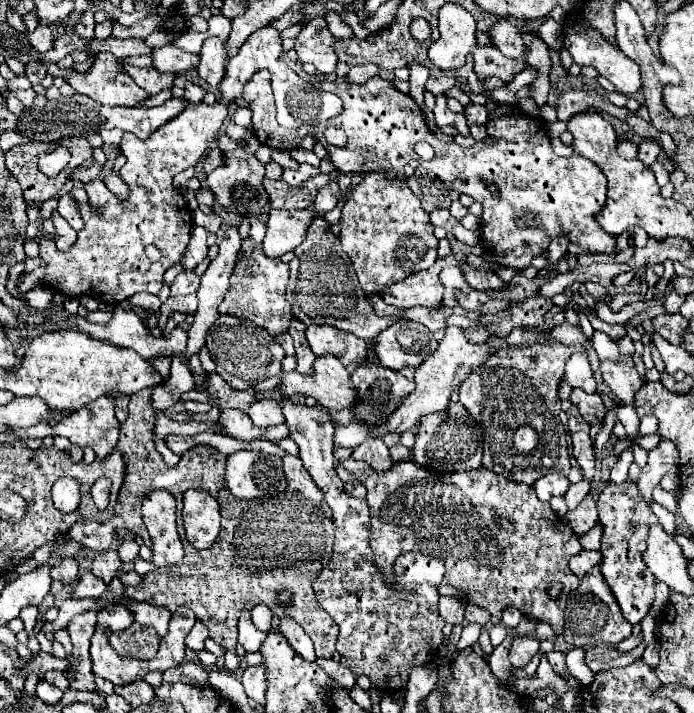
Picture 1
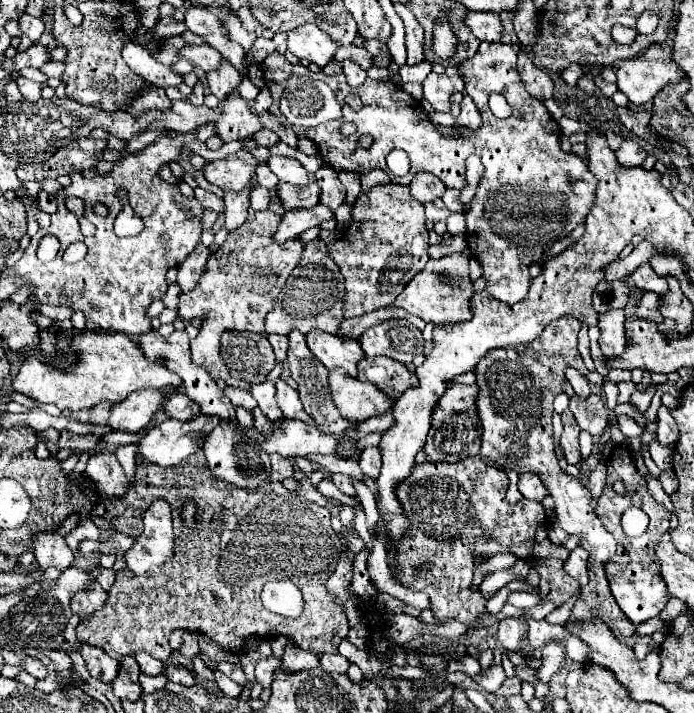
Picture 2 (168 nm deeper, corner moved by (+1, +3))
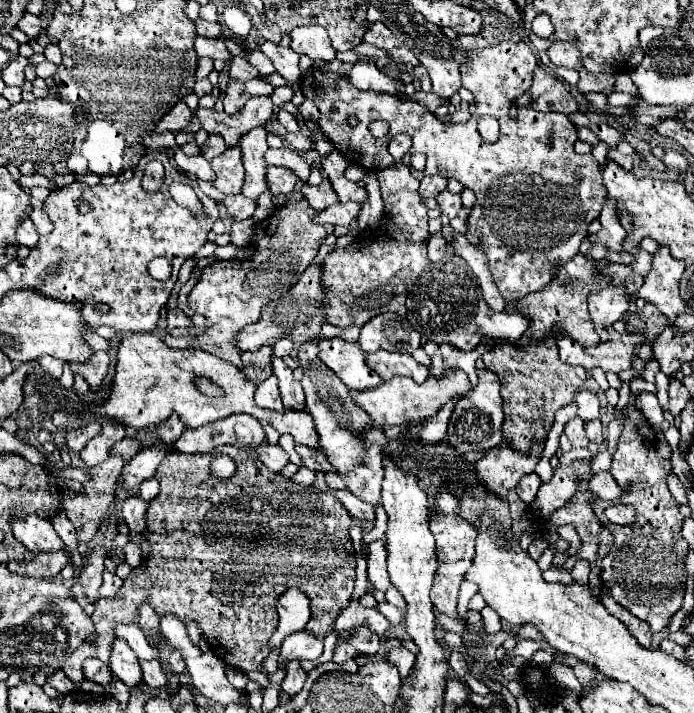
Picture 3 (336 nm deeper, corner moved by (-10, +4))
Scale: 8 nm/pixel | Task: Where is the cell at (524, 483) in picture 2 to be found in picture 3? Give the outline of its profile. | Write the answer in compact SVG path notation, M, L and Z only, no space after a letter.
M528 474L528 476L524 476L522 480L520 480L520 484L516 486L516 494L520 496L520 500L524 502L524 504L532 504L534 500L536 500L536 494L538 494L538 488L540 488L540 478L538 478L538 474Z

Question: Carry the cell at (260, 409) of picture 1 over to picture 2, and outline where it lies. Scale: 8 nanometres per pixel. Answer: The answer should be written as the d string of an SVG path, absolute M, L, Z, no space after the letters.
M263 381L259 385L251 385L251 395L253 395L253 399L259 405L259 409L263 411L263 415L269 421L283 419L283 413L277 407L277 401L275 401L275 385L271 381Z

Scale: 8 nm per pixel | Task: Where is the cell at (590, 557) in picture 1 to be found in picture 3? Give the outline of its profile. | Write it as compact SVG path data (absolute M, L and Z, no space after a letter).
M578 560L576 566L570 570L572 578L574 578L576 582L580 582L580 584L588 584L588 572L590 572L590 564L584 562L584 560Z

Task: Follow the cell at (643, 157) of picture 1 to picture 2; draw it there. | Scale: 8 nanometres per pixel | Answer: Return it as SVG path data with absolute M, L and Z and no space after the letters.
M625 139L621 143L621 147L617 149L617 159L627 165L627 167L633 167L633 165L643 165L643 161L647 159L647 151L633 139Z

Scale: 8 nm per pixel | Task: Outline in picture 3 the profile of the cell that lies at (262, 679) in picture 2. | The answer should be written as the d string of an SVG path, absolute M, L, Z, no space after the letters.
M306 630L302 632L294 632L292 636L288 636L282 642L282 650L280 650L280 658L284 662L292 660L292 658L306 658L306 660L316 660L322 654L322 642L308 634Z

